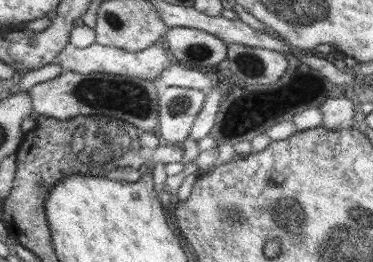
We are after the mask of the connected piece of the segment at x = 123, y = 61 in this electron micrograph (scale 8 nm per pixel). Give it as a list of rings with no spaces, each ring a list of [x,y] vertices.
[[[94,42],[86,48],[76,48],[68,43],[59,52],[54,63],[58,64],[64,71],[72,71],[78,74],[126,74],[142,80],[153,81],[172,62],[173,59],[168,54],[164,42],[157,42],[156,46],[149,46],[140,52],[126,52],[113,46],[102,46]]]

